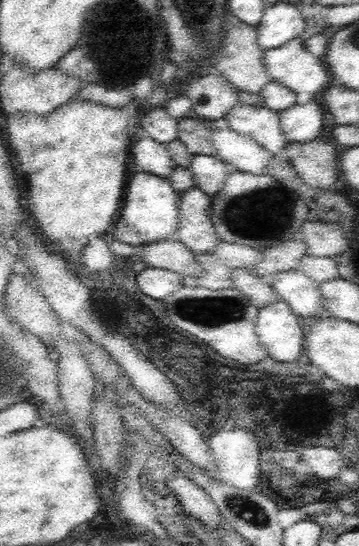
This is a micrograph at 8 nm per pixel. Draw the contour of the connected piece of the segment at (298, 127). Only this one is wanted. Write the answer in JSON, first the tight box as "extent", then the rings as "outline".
{"extent":[280,100,328,142],"outline":[[[310,100],[308,104],[300,106],[294,104],[288,110],[280,112],[280,126],[286,136],[286,142],[308,142],[314,140],[324,124],[322,118],[328,118],[326,108],[322,104]]]}

